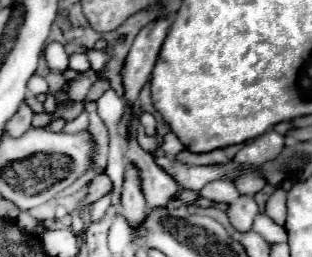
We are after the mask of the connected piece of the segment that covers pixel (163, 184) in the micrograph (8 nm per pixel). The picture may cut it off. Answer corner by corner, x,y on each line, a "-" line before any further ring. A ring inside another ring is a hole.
131,128
125,156
141,172
141,184
143,184
143,194
145,194
147,206
149,208
167,206
167,202
173,198
173,194
177,190
177,184
155,164
155,160
149,152
139,148
137,138
135,138
135,128

